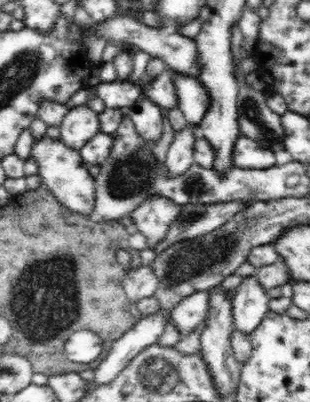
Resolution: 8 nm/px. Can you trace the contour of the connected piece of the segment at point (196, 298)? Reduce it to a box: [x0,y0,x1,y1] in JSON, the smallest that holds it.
[172,290,209,336]

